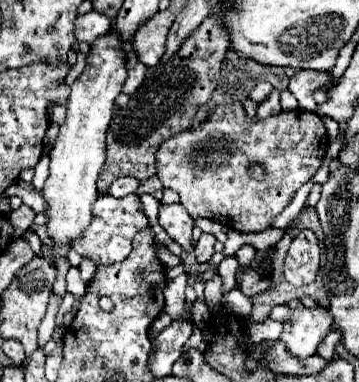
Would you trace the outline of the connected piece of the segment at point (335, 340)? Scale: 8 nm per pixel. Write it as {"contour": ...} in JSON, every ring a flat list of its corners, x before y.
{"contour":[[332,329,332,331,324,337,324,341,318,345,318,355,326,355,326,361,330,361,330,359,334,357,336,345,338,345,340,341,342,341,340,329]]}

